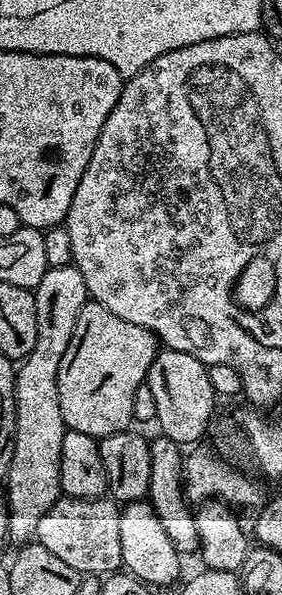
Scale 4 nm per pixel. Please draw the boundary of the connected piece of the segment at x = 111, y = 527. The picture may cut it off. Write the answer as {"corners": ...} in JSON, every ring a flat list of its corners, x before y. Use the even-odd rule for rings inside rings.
{"corners":[[60,496,59,500,41,515,34,540,57,555,68,567,80,575,102,578,123,569,121,559,120,506,110,499]]}

